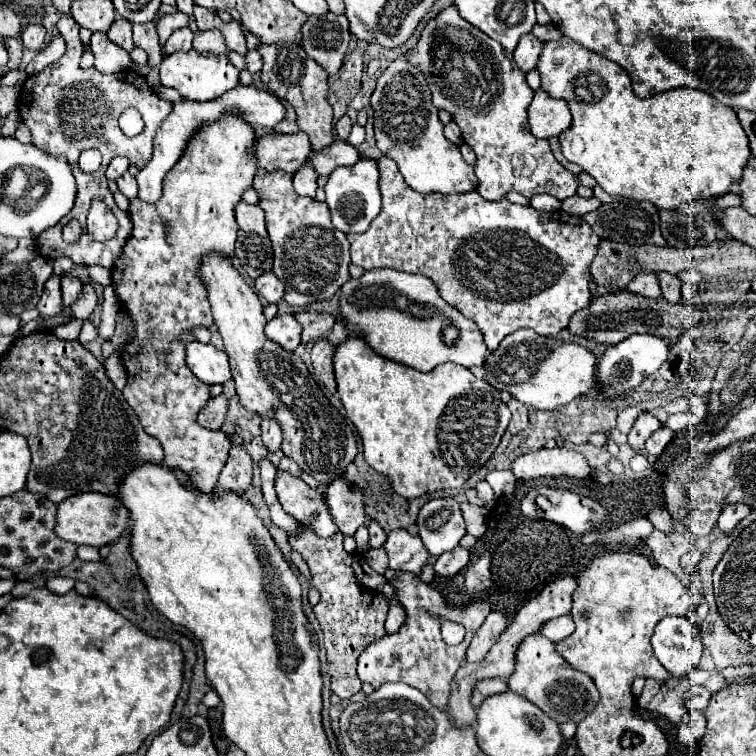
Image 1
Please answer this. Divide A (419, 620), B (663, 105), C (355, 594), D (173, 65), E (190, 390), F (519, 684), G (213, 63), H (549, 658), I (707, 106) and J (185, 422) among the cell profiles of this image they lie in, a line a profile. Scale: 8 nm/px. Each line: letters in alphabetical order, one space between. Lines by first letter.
A
B I
C
D G
E J
F H

